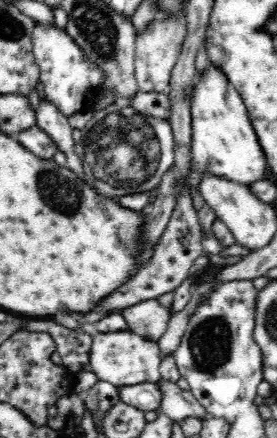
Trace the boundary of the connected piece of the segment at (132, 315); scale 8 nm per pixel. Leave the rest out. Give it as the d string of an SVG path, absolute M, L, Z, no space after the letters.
M156 299L145 300L133 306L120 309L128 329L145 337L147 340L158 341L167 330L171 312Z

